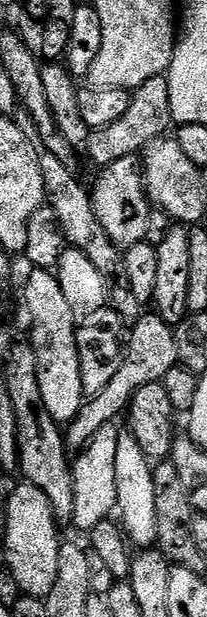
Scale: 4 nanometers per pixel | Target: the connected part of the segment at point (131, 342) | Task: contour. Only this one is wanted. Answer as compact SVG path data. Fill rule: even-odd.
M156 313L142 314L138 323L132 324L127 335L127 346L123 365L115 372L115 377L107 384L103 393L91 395L86 398L79 413L74 417L72 423L64 428L65 446L70 452L79 453L99 433L99 429L110 426L114 421L126 414L130 401L143 389L143 385L160 383L171 373L173 367L178 366L177 350L175 349L174 324L163 321Z

